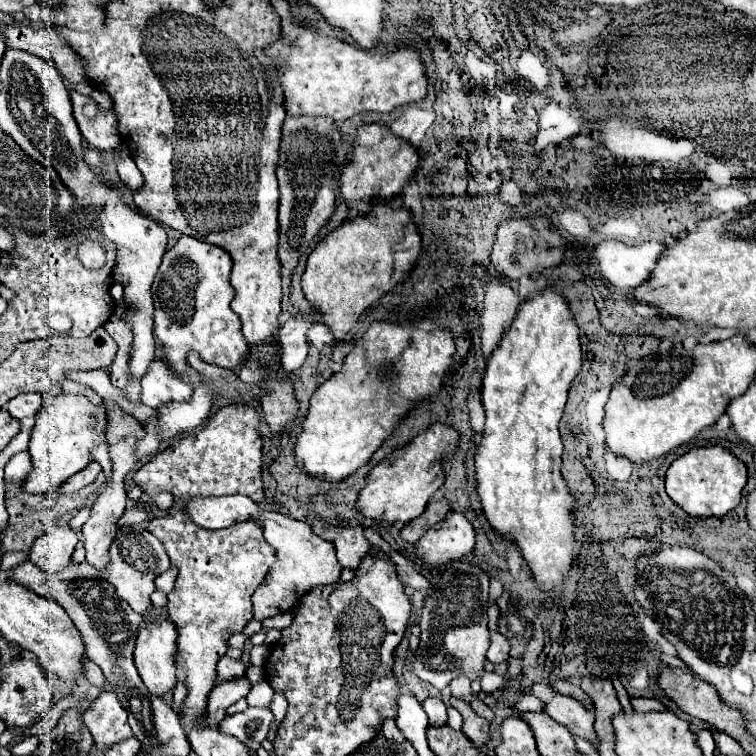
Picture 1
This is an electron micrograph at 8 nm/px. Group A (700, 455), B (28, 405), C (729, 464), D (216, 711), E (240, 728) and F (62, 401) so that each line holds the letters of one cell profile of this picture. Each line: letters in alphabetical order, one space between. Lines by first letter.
A C
B
D
E
F

